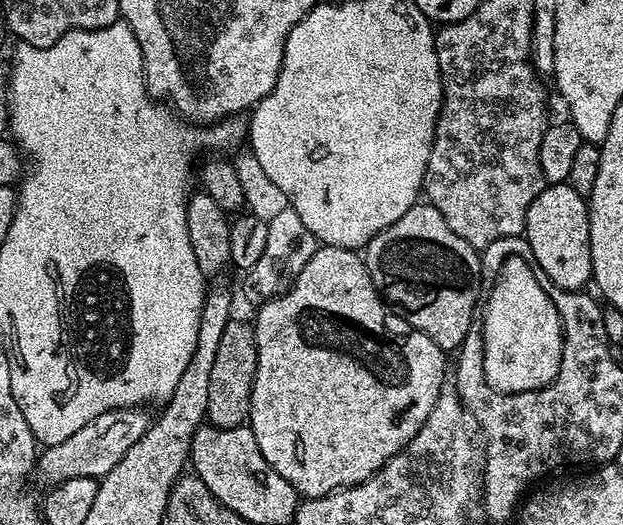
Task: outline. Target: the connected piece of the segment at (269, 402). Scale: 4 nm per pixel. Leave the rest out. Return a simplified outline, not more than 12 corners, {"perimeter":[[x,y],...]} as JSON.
{"perimeter":[[349,247],[257,307],[249,426],[309,499],[425,425],[448,356]]}

